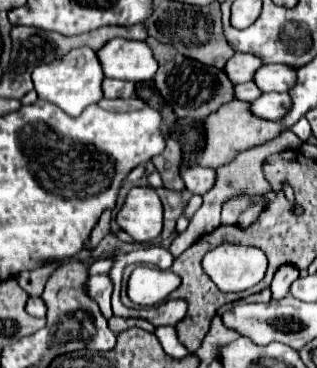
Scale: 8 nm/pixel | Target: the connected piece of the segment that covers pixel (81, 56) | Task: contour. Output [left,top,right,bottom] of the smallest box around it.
[32,47,104,117]

